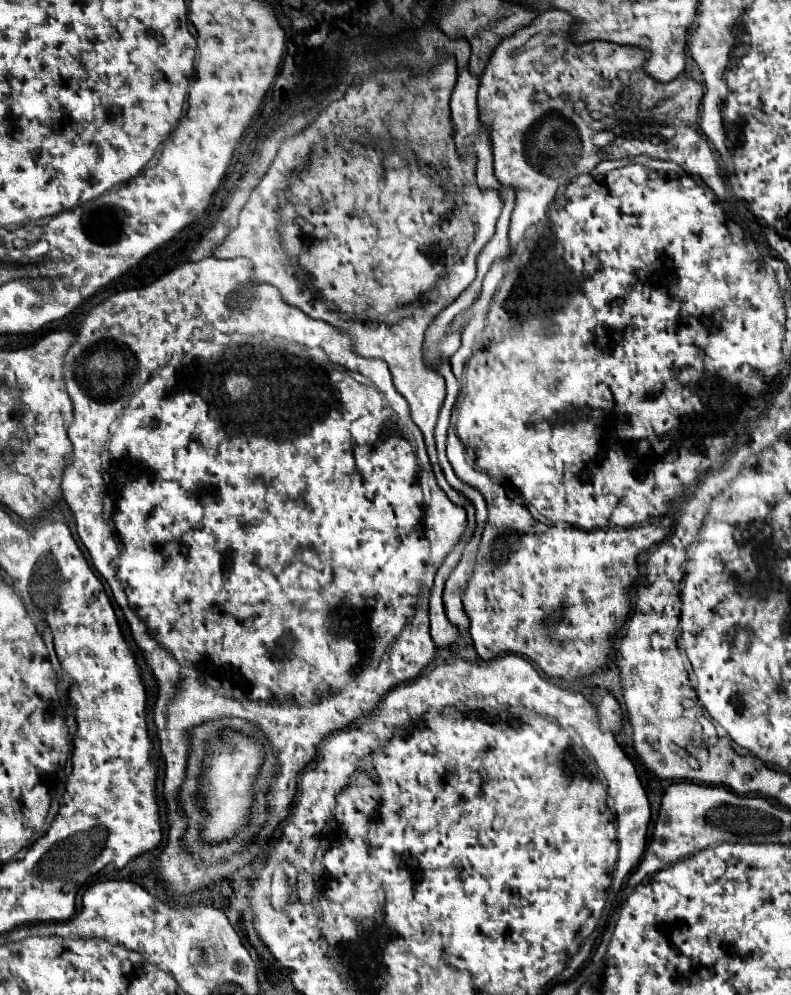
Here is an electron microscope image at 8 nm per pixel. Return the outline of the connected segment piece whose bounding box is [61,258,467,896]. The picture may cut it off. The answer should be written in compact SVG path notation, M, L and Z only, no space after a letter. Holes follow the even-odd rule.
M203 258L199 262L180 264L142 288L117 292L105 302L101 302L99 306L95 306L89 312L89 316L83 320L77 332L75 344L65 354L65 366L63 366L65 368L63 380L65 380L67 394L73 400L75 418L69 426L69 440L73 442L73 462L63 472L61 490L69 508L75 514L77 534L81 542L89 550L95 568L109 582L113 598L123 608L123 614L129 622L135 643L143 650L145 660L151 666L153 676L157 678L157 684L159 684L159 700L155 704L155 724L157 724L161 754L165 758L163 794L167 800L169 840L157 866L167 890L177 896L189 894L213 882L219 882L233 868L239 868L239 864L243 864L241 854L237 856L233 854L219 864L205 864L197 856L187 852L183 844L179 844L179 840L183 840L187 820L183 820L183 812L179 812L179 796L175 796L175 792L179 792L179 784L183 784L183 776L187 772L187 752L191 752L191 740L187 740L187 728L205 724L207 720L239 716L263 730L279 760L279 768L267 792L267 804L269 804L271 816L263 826L263 830L267 830L265 836L269 836L279 826L279 822L289 814L289 806L295 796L297 776L303 770L303 766L315 758L317 744L321 742L321 738L335 730L345 728L355 718L371 712L375 708L373 704L377 704L377 700L385 692L399 686L401 682L417 678L421 670L433 660L437 648L435 648L435 642L431 642L428 597L443 558L451 552L451 548L461 538L467 526L467 512L463 510L463 506L453 504L435 482L429 456L425 450L423 434L409 416L407 400L403 400L403 396L395 392L387 364L383 360L357 356L347 334L339 332L337 328L325 322L309 318L295 306L289 306L287 302L283 302L277 288L267 284L251 284L249 280L251 280L251 264L245 258L233 258L233 260ZM101 462L102 465L111 462L113 466L113 476L115 476L115 492L113 492L115 498L113 499L107 492L110 484L104 480L107 476L103 476L108 475L110 468L101 468ZM179 666L183 666L183 670L193 668L195 672L199 672L201 682L181 680ZM203 684L221 684L221 688L203 688Z

